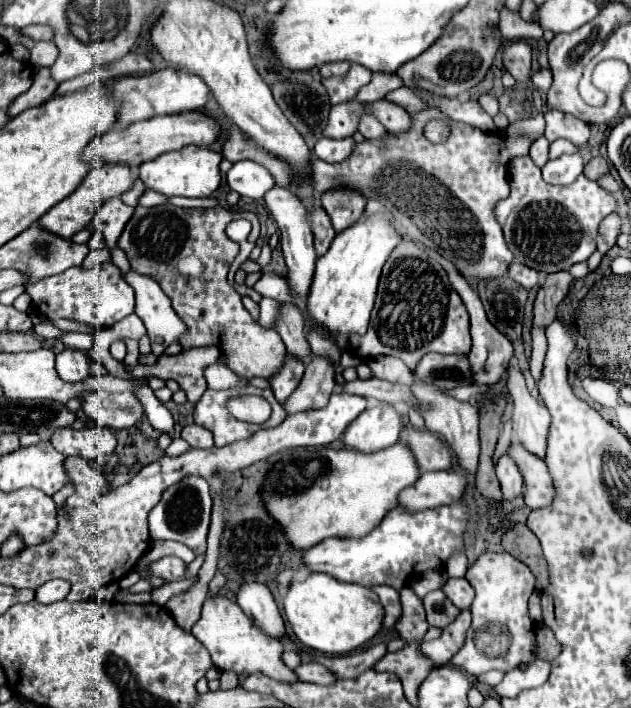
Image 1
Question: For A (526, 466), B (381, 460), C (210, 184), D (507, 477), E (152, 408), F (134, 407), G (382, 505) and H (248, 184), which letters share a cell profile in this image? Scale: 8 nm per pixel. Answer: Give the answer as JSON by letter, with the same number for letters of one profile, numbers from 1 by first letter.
{"A":1,"B":2,"C":3,"D":4,"E":5,"F":6,"G":2,"H":7}

